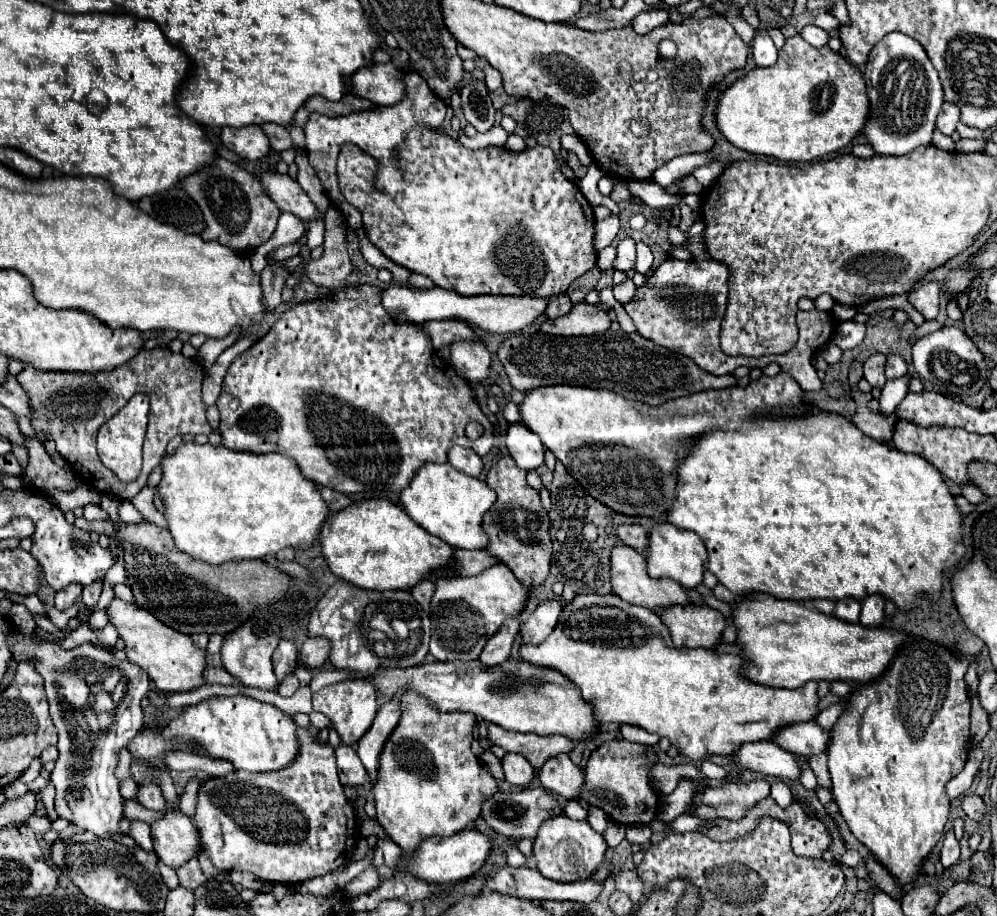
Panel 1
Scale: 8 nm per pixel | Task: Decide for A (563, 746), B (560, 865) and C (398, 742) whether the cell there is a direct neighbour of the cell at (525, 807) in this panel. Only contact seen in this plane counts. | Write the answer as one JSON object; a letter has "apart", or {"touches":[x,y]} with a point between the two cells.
{"A":"apart","B":{"touches":[543,822]},"C":{"touches":[485,800]}}

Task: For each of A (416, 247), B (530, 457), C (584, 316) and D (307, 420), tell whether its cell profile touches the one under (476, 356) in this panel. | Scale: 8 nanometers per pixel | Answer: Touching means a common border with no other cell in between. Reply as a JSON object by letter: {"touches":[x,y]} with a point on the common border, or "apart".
{"A":"apart","B":"apart","C":"apart","D":{"touches":[459,372]}}

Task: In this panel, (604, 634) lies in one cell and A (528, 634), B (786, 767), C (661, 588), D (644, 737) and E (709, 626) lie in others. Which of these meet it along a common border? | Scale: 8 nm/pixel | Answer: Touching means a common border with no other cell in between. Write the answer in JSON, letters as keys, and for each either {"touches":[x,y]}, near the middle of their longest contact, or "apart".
{"A":{"touches":[548,635]},"B":{"touches":[749,742]},"C":{"touches":[634,603]},"D":{"touches":[641,727]},"E":{"touches":[673,640]}}

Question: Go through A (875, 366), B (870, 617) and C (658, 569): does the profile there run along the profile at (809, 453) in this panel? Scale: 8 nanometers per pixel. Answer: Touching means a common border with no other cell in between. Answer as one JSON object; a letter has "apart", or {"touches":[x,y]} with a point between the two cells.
{"A":"apart","B":{"touches":[874,594]},"C":{"touches":[697,535]}}

